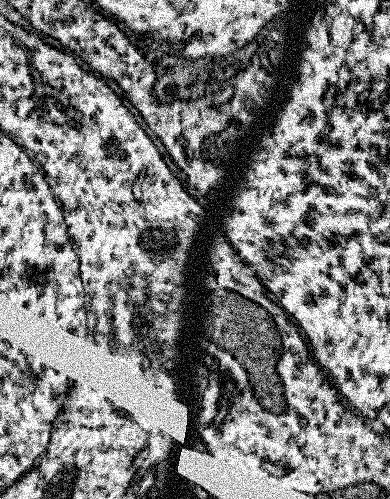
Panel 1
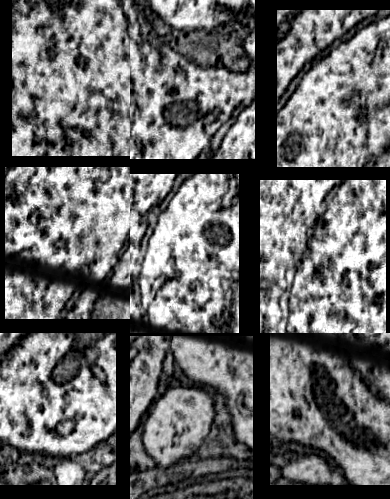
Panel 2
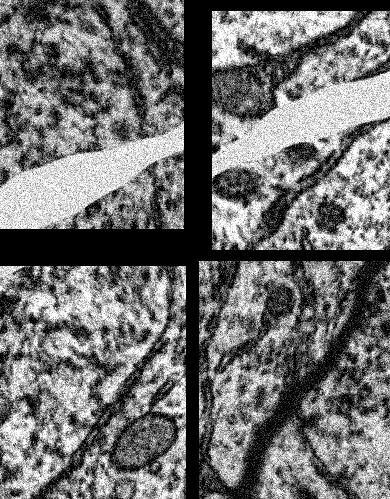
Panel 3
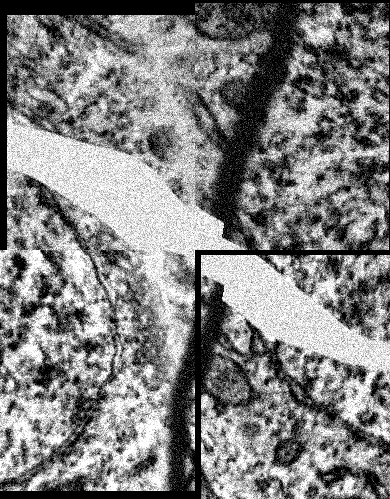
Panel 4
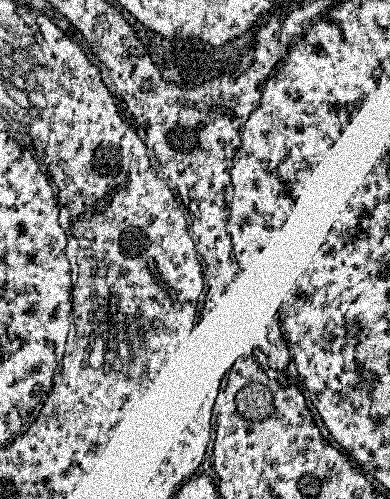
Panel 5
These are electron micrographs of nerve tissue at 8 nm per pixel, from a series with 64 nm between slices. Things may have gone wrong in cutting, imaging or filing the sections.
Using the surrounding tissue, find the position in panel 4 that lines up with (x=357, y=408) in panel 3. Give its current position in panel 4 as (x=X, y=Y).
(x=37, y=379)

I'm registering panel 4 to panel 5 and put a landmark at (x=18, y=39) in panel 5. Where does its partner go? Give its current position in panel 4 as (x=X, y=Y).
(x=37, y=39)

